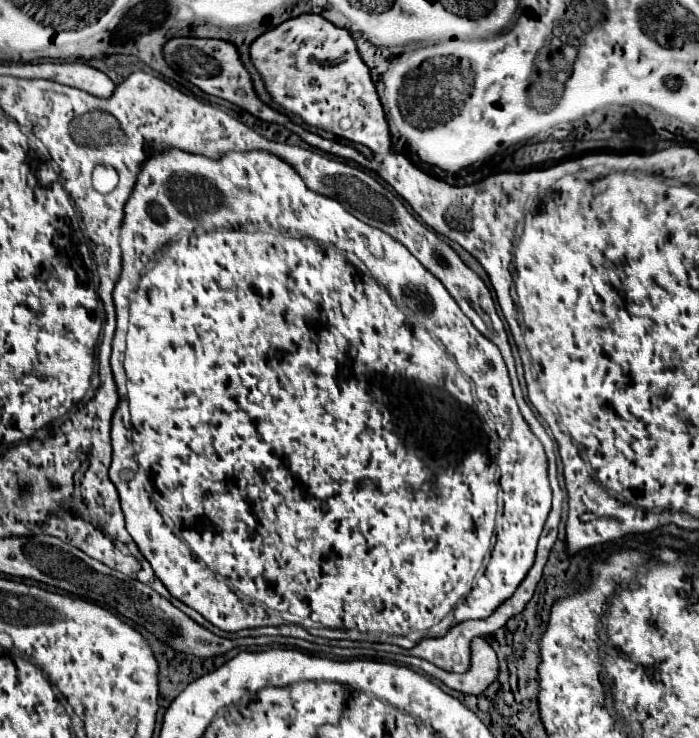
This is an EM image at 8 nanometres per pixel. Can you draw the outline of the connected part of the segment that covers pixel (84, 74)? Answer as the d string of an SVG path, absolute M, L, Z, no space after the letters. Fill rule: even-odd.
M40 62L34 64L34 78L48 78L72 88L86 90L98 98L108 98L114 90L114 82L94 66L84 62Z

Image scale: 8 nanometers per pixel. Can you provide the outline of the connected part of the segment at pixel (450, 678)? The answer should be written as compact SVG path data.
M474 638L470 648L472 648L472 660L470 660L470 670L466 670L466 674L450 674L450 672L446 672L422 658L414 658L414 656L386 654L386 658L390 658L392 662L400 662L400 664L418 668L418 670L426 672L428 676L440 680L442 684L446 684L452 690L458 690L464 694L482 694L498 676L496 652L484 638Z

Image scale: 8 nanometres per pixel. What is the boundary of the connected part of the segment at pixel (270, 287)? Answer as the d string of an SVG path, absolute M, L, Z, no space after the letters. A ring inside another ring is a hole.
M166 150L166 154L158 154L158 156L154 156L154 158L150 158L150 160L148 160L148 162L146 162L146 164L144 164L144 168L142 168L142 170L140 170L140 174L138 174L138 182L136 182L136 186L134 186L134 194L132 194L132 198L130 198L130 200L128 200L128 204L126 204L126 218L124 218L124 224L122 224L122 230L120 230L120 232L122 232L122 238L120 238L120 244L122 244L122 276L120 276L120 280L118 280L118 284L116 284L116 288L114 288L114 304L116 304L116 316L118 316L118 326L116 326L116 336L114 336L114 344L112 344L112 358L110 358L110 364L112 364L112 372L114 372L114 380L116 380L116 384L118 384L118 394L120 394L120 406L118 406L118 408L116 408L116 414L114 414L114 418L112 418L112 466L110 466L110 480L112 480L112 482L114 482L114 486L116 486L116 488L118 488L118 494L120 494L120 500L122 500L122 512L124 512L124 516L126 516L126 530L128 530L128 532L130 532L130 536L132 536L132 538L134 538L134 542L136 542L136 544L138 544L138 548L140 548L140 552L142 552L142 554L144 554L144 558L146 558L146 560L148 560L148 562L150 562L150 566L152 566L152 570L154 570L154 572L156 572L156 576L158 576L158 578L160 578L160 580L162 580L162 584L164 584L164 586L166 586L166 588L168 588L168 592L170 592L170 594L172 594L172 596L174 596L174 598L178 598L178 600L180 600L180 602L184 602L184 604L186 604L186 606L190 606L190 608L194 608L194 610L196 610L196 612L200 612L200 614L202 614L202 616L204 616L204 618L206 618L206 620L208 620L208 622L210 622L210 624L214 624L214 626L218 626L218 628L220 628L220 630L226 630L226 632L238 632L238 630L242 630L242 628L258 628L258 626L278 626L278 624L290 624L290 622L286 622L286 616L290 616L290 614L294 614L294 616L300 616L300 618L310 618L310 620L314 620L314 622L320 622L320 624L324 624L324 626L322 626L322 628L320 628L320 630L308 630L308 632L312 632L312 634L316 634L316 636L324 636L324 638L350 638L350 640L366 640L366 642L388 642L388 644L396 644L396 646L402 646L402 648L412 648L412 646L414 646L414 644L416 644L416 642L418 642L418 640L422 640L422 638L430 638L430 636L434 636L434 634L436 634L436 636L444 636L444 634L446 634L446 630L448 630L448 628L450 628L450 626L454 626L454 624L458 624L458 622L464 622L464 620L472 620L472 618L486 618L486 616L490 616L490 614L492 614L492 612L494 612L494 610L496 610L496 608L498 608L498 604L502 604L502 602L504 602L504 600L506 600L506 598L510 598L510 596L512 596L512 594L514 594L514 590L516 590L516 588L518 588L518 584L520 584L520 582L522 582L522 580L524 580L524 576L526 576L526 574L528 574L528 570L530 570L530 568L532 568L532 564L534 564L534 554L536 554L536 544L538 544L538 538L540 538L540 532L542 532L542 528L544 528L544 522L546 522L546 518L548 518L548 512L550 512L550 500L552 500L552 490L550 490L550 484L548 484L548 472L546 472L546 470L548 470L548 464L546 464L546 454L544 454L544 448L542 448L542 444L540 444L540 440L538 440L538 438L536 438L536 436L534 436L534 434L532 434L532 432L530 432L530 428L528 428L528 424L526 424L526 420L524 420L524 418L522 418L522 414L520 414L520 410L518 410L518 406L516 406L516 400L514 400L514 394L512 394L512 386L510 386L510 378L508 378L508 370L506 370L506 364L504 364L504 360L502 360L502 356L500 356L500 352L498 352L498 348L496 348L496 346L494 346L494 344L492 344L492 342L490 342L490 340L488 340L488 338L484 338L484 336L482 336L482 334L480 334L480 332L478 332L478 330L476 330L476 328L474 328L474 326L472 326L472 322L470 322L470 320L468 320L468 318L466 318L466 316L464 316L464 314L462 314L462 310L460 310L460 308L458 308L458 304L456 304L456 302L454 302L454 300L452 300L452 296L450 296L450 294L448 294L448 292L446 292L446 288L444 288L444 286L442 286L442 282L440 282L440 280L438 280L438 278L434 278L434 276L432 276L432 274L430 274L430 272L428 272L428 270L426 270L426 268L424 268L424 266L422 266L422 264L420 264L420 262L418 262L418 260L416 260L416 258L414 258L414 256L412 256L412 254L410 254L410 252L408 252L408 250L406 250L406 248L404 248L404 246L402 246L402 244L400 244L400 242L396 242L396 240L394 240L394 238L390 238L390 236L388 236L388 234L384 234L384 232L382 232L382 230L378 230L378 228L372 228L372 226L368 226L368 224L364 224L364 222L360 222L360 220L358 220L358 218L354 218L354 216L352 216L352 214L348 214L348 212L346 212L346 210L344 210L344 208L342 208L342 204L338 204L338 202L336 202L336 200L332 200L332 198L324 198L324 196L320 196L320 194L316 194L316 192L312 192L312 190L308 190L308 188L306 188L306 186L304 186L304 182L302 182L302 178L300 178L300 176L298 176L298 174L296 174L296 172L294 172L294 170L292 170L292 168L290 168L290 166L288 166L288 164L286 164L286 162L284 162L284 160L280 160L280 158L276 158L276 156L274 156L274 154L268 154L268 152L260 152L260 150L254 150L254 152L248 152L248 154L244 154L244 152L242 152L242 154L240 154L240 152L226 152L226 154L224 154L224 156L222 156L222 158L220 158L220 160L210 160L210 158L206 158L206 156L198 156L198 154L186 154L186 152L182 152L182 150ZM166 244L168 244L168 248L166 248L166 250L164 250L164 252L162 252L162 256L160 256L160 258L158 258L158 262L156 262L156 266L154 266L154 268L152 268L152 270L150 270L150 272L146 272L146 274L144 274L144 276L142 276L142 280L140 280L140 284L138 284L138 274L142 274L142 270L144 270L144 266L146 266L146 264L148 264L148 262L150 262L150 258L152 258L152 256L154 256L154 252L158 252L158 250L160 250L160 248L162 248L162 246L166 246ZM334 246L338 246L338 248L340 248L340 250L352 250L352 254L354 254L354 256L358 256L358 258L360 258L360 260L362 260L362 262L364 262L364 264L366 264L366 268L368 268L368 270L370 270L370 272L368 272L368 270L366 270L366 268L364 268L364 266L362 266L362 262L358 262L358 260L356 260L356 258L352 258L352 254L350 254L350 256L344 256L344 254L342 254L342 252L340 252L340 250L336 250L336 248L334 248ZM134 284L138 284L138 290L136 290L136 292L132 292L132 294L130 294L130 286L134 286ZM496 461L497 461L497 465L498 465L498 467L499 467L499 473L500 473L500 474L499 474L499 475L500 475L500 477L499 477L499 479L498 479L498 482L499 482L499 485L500 485L500 489L499 489L499 491L498 491L498 485L497 485L497 482L496 482ZM142 468L144 468L144 470L146 470L146 474L148 474L148 478L150 478L150 482L152 482L152 498L154 498L154 502L156 502L156 504L154 504L154 502L152 502L152 500L150 500L150 494L148 494L148 490L146 490L146 474L144 474L144 470L142 470ZM488 550L490 550L490 560L488 560L488 564L486 564L486 568L484 568L484 572L482 572L482 574L480 574L480 576L476 576L476 574L478 574L478 570L480 570L480 568L482 568L482 562L484 562L484 556L486 556L486 554L488 554ZM262 604L264 604L264 606L268 606L268 608L272 608L272 610L276 610L276 612L290 612L290 614L282 614L282 616L278 616L278 614L272 614L272 612L270 612L270 610L262 610Z

